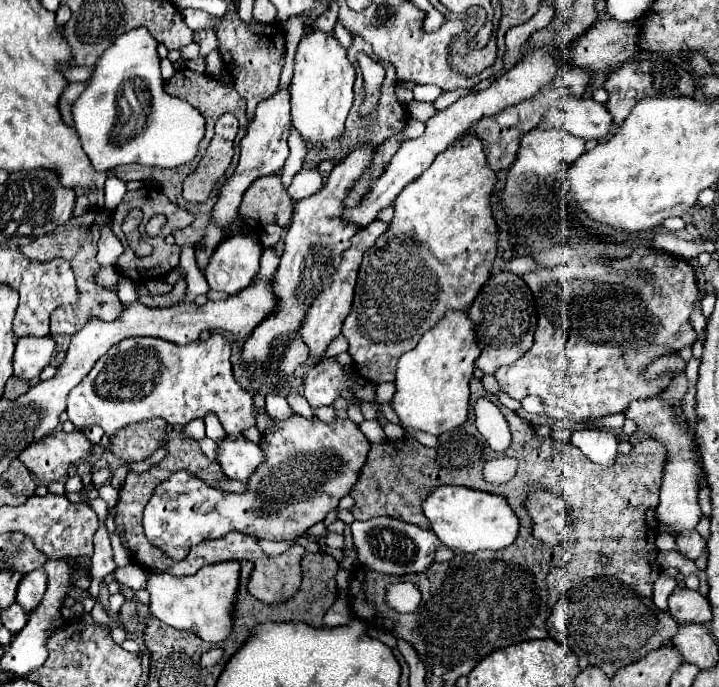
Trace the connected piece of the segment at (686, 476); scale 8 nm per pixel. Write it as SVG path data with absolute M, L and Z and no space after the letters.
M658 398L652 400L638 400L628 406L624 412L626 418L634 420L640 430L648 432L652 438L660 440L666 450L668 450L668 462L664 466L664 476L662 476L662 488L660 488L660 504L656 508L656 518L660 524L668 524L672 532L684 532L684 530L694 530L698 524L702 512L698 506L698 480L700 480L700 468L696 466L696 456L692 448L692 436L674 424L674 410L664 404Z

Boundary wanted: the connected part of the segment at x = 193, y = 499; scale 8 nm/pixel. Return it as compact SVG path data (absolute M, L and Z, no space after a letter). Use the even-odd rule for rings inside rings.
M294 414L286 422L276 422L276 426L262 436L260 448L264 450L266 462L264 466L260 466L260 470L256 470L256 476L248 480L248 490L244 494L226 494L222 490L210 488L208 484L200 482L196 476L184 470L172 474L172 478L162 482L158 490L154 490L150 502L144 508L146 538L156 548L164 550L168 556L178 560L184 558L190 552L190 548L200 544L202 540L220 538L232 530L254 534L260 540L296 540L310 526L322 522L326 514L338 506L340 498L344 498L352 490L370 452L370 442L360 432L360 428L348 418L336 418L332 424L324 424L316 418L308 420Z

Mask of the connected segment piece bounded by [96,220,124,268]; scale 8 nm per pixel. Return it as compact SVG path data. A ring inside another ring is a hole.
M108 220L106 228L102 228L102 236L100 236L100 242L98 242L98 256L96 260L102 264L102 266L116 266L116 260L120 258L120 254L124 252L122 244L118 242L118 238L114 236L112 232L112 222Z

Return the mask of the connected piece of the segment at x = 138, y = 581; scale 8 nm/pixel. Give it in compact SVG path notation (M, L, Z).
M135 563L116 568L114 577L118 583L130 588L134 592L145 589L148 581L147 572Z

